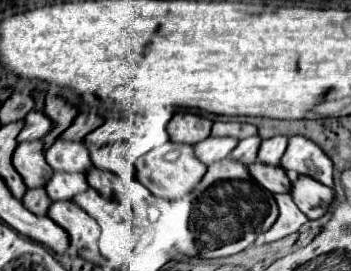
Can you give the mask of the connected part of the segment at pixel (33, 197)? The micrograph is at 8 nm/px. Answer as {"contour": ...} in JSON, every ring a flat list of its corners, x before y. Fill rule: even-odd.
{"contour":[[43,187,41,189,27,189,27,193,23,195,21,201,35,215,47,215,47,209,51,205,51,199]]}

